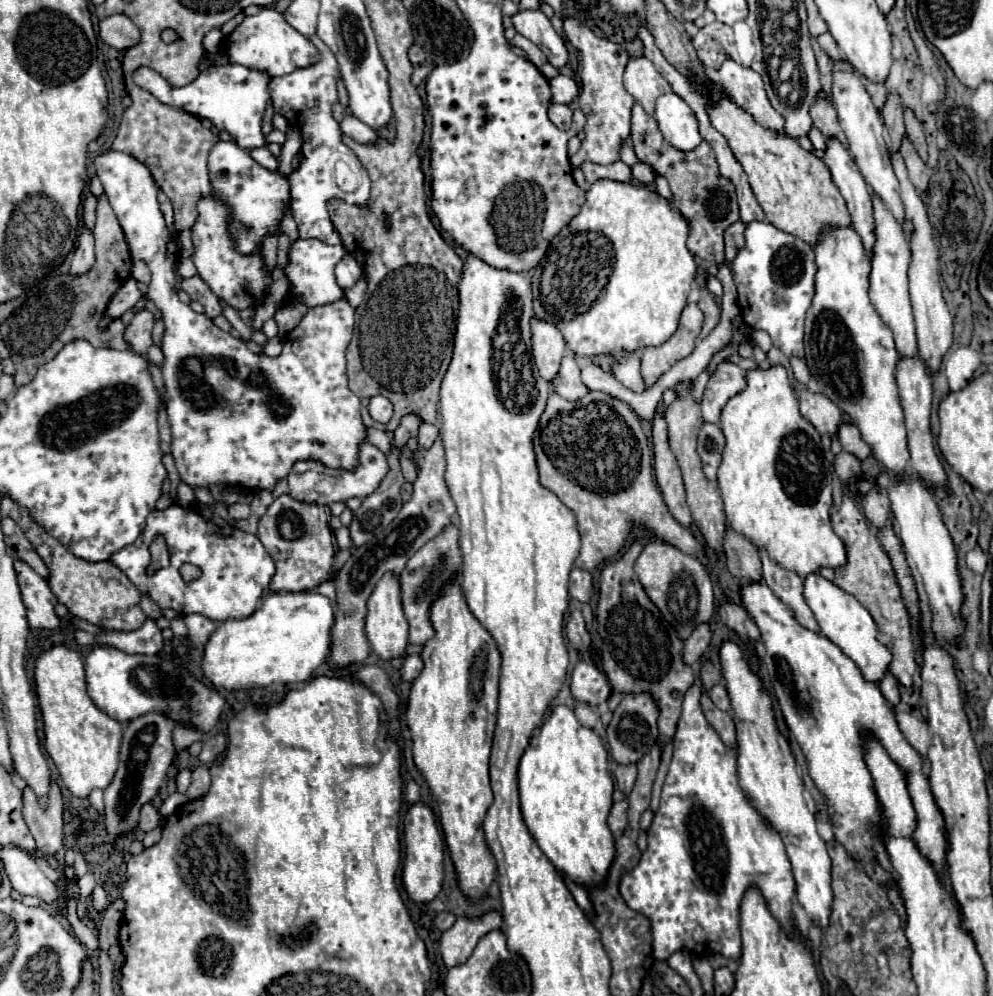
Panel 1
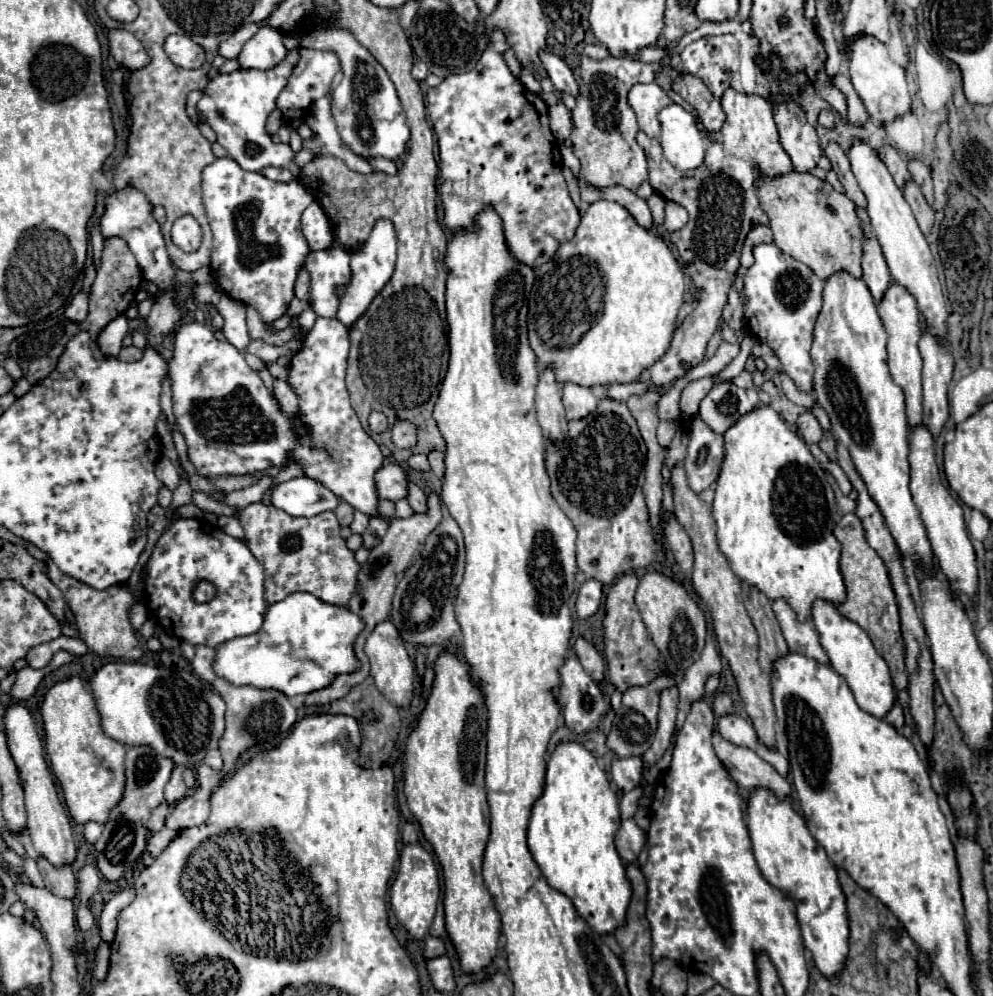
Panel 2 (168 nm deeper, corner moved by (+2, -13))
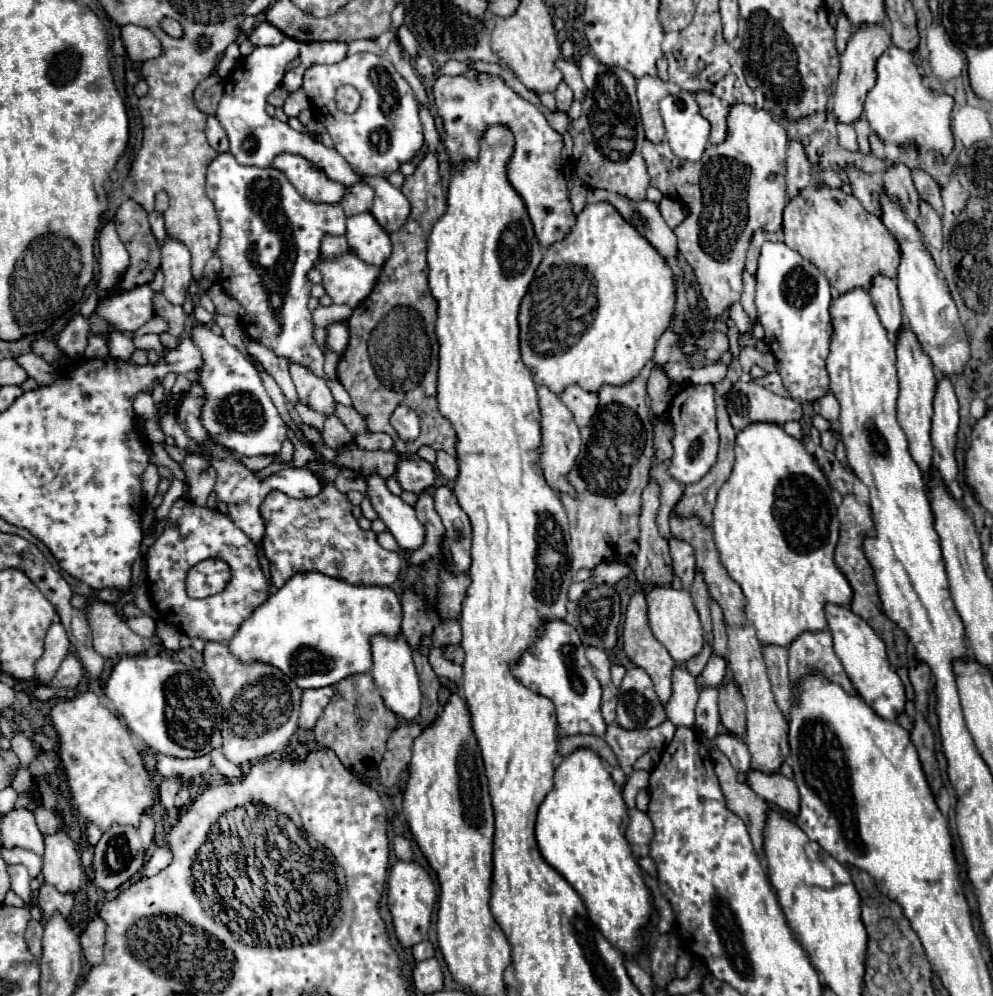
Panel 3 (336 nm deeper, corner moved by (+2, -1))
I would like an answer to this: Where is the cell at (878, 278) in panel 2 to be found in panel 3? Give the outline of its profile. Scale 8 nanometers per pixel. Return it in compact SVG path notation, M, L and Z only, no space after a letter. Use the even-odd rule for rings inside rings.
M875 275L871 281L869 293L871 293L875 309L879 313L879 319L893 341L895 333L901 329L901 323L903 323L901 301L897 295L897 281L891 277L885 277L885 275Z

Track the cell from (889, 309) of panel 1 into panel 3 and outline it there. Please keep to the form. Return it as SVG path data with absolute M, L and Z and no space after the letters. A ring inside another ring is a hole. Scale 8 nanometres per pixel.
M903 325L895 335L895 355L897 355L897 375L899 375L899 399L897 399L897 419L909 437L909 451L923 473L931 467L931 453L933 445L929 439L931 429L931 415L933 415L933 395L937 375L931 365L931 359L919 345L919 339L911 331L909 325Z

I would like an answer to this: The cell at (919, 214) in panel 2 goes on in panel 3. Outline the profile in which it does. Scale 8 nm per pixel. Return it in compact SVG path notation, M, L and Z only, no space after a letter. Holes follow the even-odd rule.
M919 199L919 229L925 237L925 243L939 251L943 247L943 237L941 237L941 219L935 213L935 209L931 209L931 205L927 205L927 201Z

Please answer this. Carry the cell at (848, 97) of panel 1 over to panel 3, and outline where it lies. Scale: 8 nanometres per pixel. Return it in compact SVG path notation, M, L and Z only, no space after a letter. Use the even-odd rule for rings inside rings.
M881 191L879 195L879 209L881 209L881 221L889 229L889 233L895 237L901 253L901 263L897 269L897 283L899 283L899 297L903 307L903 317L907 325L911 325L913 333L921 341L923 351L931 357L933 367L939 375L955 375L961 373L965 363L969 361L969 341L965 335L965 329L959 321L957 307L953 297L949 295L949 289L943 283L943 275L931 257L929 249L923 243L919 227L907 217L899 197L887 195Z

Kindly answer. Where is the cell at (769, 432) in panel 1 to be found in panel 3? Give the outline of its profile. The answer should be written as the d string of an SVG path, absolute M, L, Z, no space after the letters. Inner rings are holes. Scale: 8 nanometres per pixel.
M753 421L751 425L747 425L745 429L737 431L737 441L735 441L735 465L733 465L733 473L729 475L729 479L721 485L719 493L717 493L717 503L713 509L713 537L715 537L715 545L719 549L721 555L721 563L725 565L727 573L741 585L743 595L747 597L747 619L755 625L757 629L757 639L763 645L783 645L787 647L801 631L821 631L827 627L825 615L823 615L823 605L825 603L835 603L835 605L849 605L853 591L847 583L847 579L843 577L843 573L837 569L835 561L833 561L833 551L839 539L839 521L837 521L837 511L833 505L833 495L831 495L831 485L825 477L825 473L819 469L817 461L807 453L805 445L801 439L785 433L785 429L781 425L775 423L765 423L765 421Z

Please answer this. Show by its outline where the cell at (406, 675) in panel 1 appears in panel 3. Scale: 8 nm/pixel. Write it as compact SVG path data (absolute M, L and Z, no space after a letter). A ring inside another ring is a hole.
M431 647L429 651L429 663L433 667L433 671L441 677L441 679L447 679L447 681L461 681L461 675L463 675L463 669L455 663L451 663L449 659L443 657L443 651L439 647Z

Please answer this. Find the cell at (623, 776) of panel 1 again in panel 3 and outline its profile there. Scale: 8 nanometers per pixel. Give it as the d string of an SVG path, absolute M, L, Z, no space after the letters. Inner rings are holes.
M665 721L655 729L633 729L633 731L621 729L619 725L613 723L611 727L607 727L605 741L613 749L619 767L625 771L625 775L631 775L635 761L653 747L663 749L665 745L669 745L673 733L675 725L671 721Z

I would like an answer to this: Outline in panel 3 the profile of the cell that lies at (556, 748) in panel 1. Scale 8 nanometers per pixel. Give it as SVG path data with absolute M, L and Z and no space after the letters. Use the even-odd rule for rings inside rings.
M579 747L555 767L553 789L537 813L535 837L543 859L581 895L589 919L623 955L633 957L641 951L641 925L651 915L651 893L625 839L627 823L621 789L615 787L599 755Z

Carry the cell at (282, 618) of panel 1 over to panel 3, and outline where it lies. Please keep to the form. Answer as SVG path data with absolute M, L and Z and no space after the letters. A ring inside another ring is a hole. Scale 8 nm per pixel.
M315 571L297 573L281 589L269 595L269 599L237 629L235 637L227 643L227 647L229 653L233 653L243 663L263 661L267 665L275 665L287 677L291 677L299 689L327 687L339 683L343 677L369 671L373 665L369 639L377 633L397 637L401 627L401 615L401 603L395 591L389 587L349 585L341 579L333 579Z

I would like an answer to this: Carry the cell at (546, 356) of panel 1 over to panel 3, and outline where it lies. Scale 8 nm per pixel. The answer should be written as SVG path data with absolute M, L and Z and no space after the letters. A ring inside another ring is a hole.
M537 387L539 393L539 407L541 407L541 425L543 425L543 449L541 449L541 467L545 473L547 483L555 489L555 491L567 491L573 493L573 489L569 487L569 483L565 481L565 473L571 469L571 465L575 463L575 457L579 453L579 445L581 445L581 437L579 437L579 429L571 417L571 411L563 405L563 401L559 399L557 393L549 391L547 387Z

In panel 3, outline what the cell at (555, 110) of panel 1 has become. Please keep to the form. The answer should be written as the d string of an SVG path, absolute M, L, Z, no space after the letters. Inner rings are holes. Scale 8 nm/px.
M559 83L559 89L555 91L555 97L557 97L557 109L559 111L569 111L569 105L571 105L571 101L573 101L573 93L571 93L571 89L567 87L567 83Z

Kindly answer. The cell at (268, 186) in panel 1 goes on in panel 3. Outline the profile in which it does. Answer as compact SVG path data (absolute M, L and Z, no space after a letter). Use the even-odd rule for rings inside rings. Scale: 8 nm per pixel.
M219 153L215 161L211 161L207 169L207 197L213 201L219 225L221 225L221 239L217 247L217 257L223 263L219 273L219 283L227 295L237 299L245 309L245 319L241 319L243 331L267 345L279 357L289 361L301 363L309 367L315 375L323 377L323 351L313 343L313 323L311 311L307 309L309 289L311 283L307 281L307 271L313 267L319 255L319 243L325 233L343 235L347 215L339 203L325 205L325 203L311 203L307 201L289 181L287 177L273 169L259 169L253 165L241 165L235 161L231 153Z

